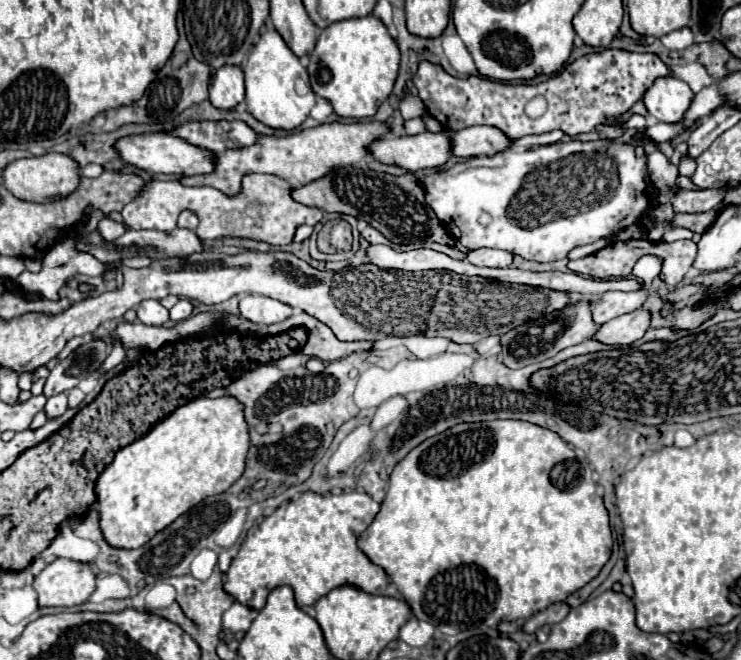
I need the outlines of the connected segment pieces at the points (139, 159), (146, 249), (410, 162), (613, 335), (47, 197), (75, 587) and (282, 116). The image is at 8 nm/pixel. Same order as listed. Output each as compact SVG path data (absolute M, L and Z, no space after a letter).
M135 135L117 141L117 149L123 161L149 173L171 173L177 177L191 177L191 173L211 173L215 169L215 153L209 149L199 149L197 145L187 145L179 137L171 135Z
M127 229L125 235L121 235L119 239L115 239L113 243L105 243L99 233L91 233L87 235L85 239L81 239L79 243L79 249L81 251L87 251L87 253L93 253L99 261L107 263L107 261L119 261L123 257L149 257L153 261L157 261L159 257L161 259L167 259L167 257L189 257L191 253L199 253L199 249L205 249L203 243L199 241L199 237L189 231L189 229L173 229L173 231L135 231L135 229Z
M449 131L421 133L415 137L385 137L371 145L373 159L393 163L409 171L443 167L451 157Z
M643 309L615 317L597 329L593 339L611 347L629 347L645 335L645 331L649 329L649 317L651 315Z
M47 153L41 157L27 157L11 163L5 173L3 181L5 187L17 195L19 199L33 201L33 203L43 203L43 201L55 201L59 197L69 197L77 187L79 187L79 177L81 177L81 167L79 163L61 153Z
M55 559L33 581L39 607L73 607L95 591L95 573L89 565L71 559Z
M277 31L263 33L253 45L245 67L245 103L247 111L261 123L273 129L297 129L315 105L315 93L311 91L309 77L301 61L291 53Z

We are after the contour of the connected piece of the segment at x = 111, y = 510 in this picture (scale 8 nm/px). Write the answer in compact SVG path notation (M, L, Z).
M195 399L187 405L181 405L179 409L175 409L175 413L171 413L171 417L159 421L159 425L151 429L151 433L119 449L113 463L99 475L95 495L99 505L99 527L105 541L115 549L139 549L155 533L163 531L203 499L227 491L243 475L247 449L249 433L243 417L243 407L237 399Z

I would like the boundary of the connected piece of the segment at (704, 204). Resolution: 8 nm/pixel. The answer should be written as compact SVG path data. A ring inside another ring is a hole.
M695 189L695 191L681 191L673 197L673 211L675 213L703 213L725 199L725 189Z

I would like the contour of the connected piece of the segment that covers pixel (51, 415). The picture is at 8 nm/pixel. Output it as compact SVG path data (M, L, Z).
M59 393L59 395L53 395L53 397L47 399L45 415L47 415L49 421L61 417L65 411L67 411L67 393Z

